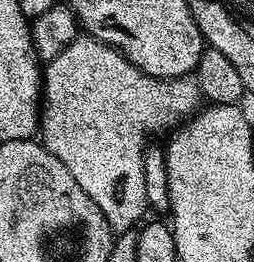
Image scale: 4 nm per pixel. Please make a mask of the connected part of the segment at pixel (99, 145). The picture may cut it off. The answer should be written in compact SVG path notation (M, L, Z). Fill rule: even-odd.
M89 36L74 38L72 44L60 52L60 56L45 63L42 98L42 145L48 152L52 152L52 156L56 156L56 160L60 160L60 164L64 164L64 168L68 168L68 172L72 172L76 184L80 184L80 188L92 196L96 208L104 212L104 220L108 220L110 229L115 232L134 230L143 221L142 213L148 210L144 196L144 151L148 145L146 134L154 134L157 130L173 131L204 102L193 77L153 78L133 66L118 50Z

